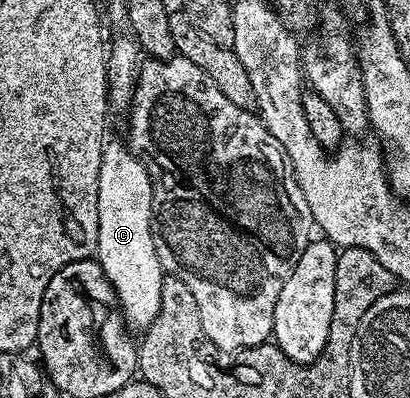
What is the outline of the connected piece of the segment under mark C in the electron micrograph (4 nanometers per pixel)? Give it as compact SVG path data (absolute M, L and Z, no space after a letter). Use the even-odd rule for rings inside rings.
M107 139L103 143L99 187L97 189L97 251L96 261L104 268L105 275L113 285L119 300L119 309L127 325L144 330L150 326L160 308L160 288L163 286L165 271L156 255L155 241L152 239L151 219L153 218L154 189L147 169L131 152L122 139Z

